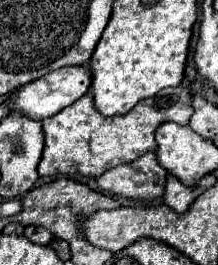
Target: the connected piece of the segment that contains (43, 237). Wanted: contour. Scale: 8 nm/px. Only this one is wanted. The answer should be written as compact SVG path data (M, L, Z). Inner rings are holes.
M27 225L25 227L25 237L31 239L33 243L41 243L41 245L49 245L53 241L53 235L47 229L37 227L37 225Z

